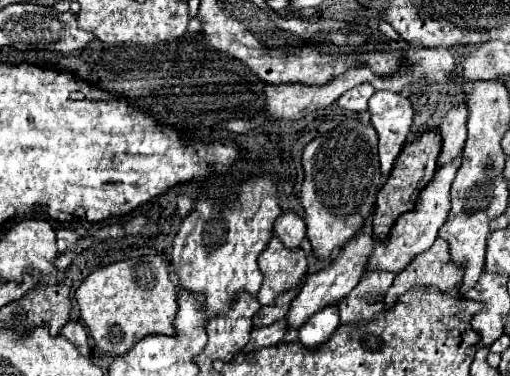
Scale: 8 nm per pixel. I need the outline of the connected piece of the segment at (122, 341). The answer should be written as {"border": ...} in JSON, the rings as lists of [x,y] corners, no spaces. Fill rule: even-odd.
{"border":[[[157,254],[121,260],[121,262],[97,268],[75,290],[75,300],[79,302],[81,318],[83,322],[87,322],[87,328],[91,338],[95,340],[95,346],[107,354],[113,352],[113,356],[119,356],[123,352],[129,352],[135,342],[139,342],[149,334],[175,334],[173,318],[177,314],[177,288],[169,278],[167,262]]]}

